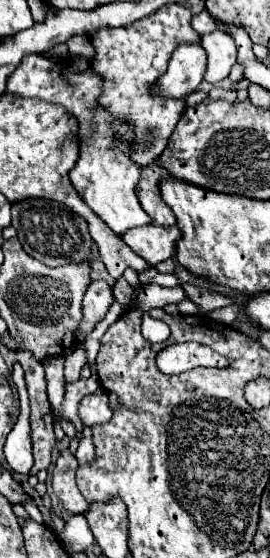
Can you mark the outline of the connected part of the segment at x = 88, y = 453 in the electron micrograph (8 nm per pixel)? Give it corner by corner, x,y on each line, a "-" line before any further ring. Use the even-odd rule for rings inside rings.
84,427
84,437
82,437
80,447
76,451
76,459
80,461
80,465
90,465
96,459
96,447
92,443
92,431
88,427

